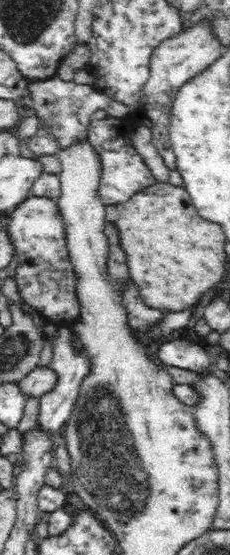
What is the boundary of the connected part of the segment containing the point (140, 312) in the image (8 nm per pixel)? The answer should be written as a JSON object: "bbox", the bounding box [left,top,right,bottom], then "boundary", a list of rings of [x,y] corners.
{"bbox":[119,285,164,333],"boundary":[[[129,285],[125,291],[119,289],[121,293],[122,303],[125,304],[127,313],[127,324],[132,327],[134,331],[138,333],[145,333],[147,327],[159,323],[163,319],[164,313],[153,309],[153,307],[147,307],[137,291],[135,285]]]}

